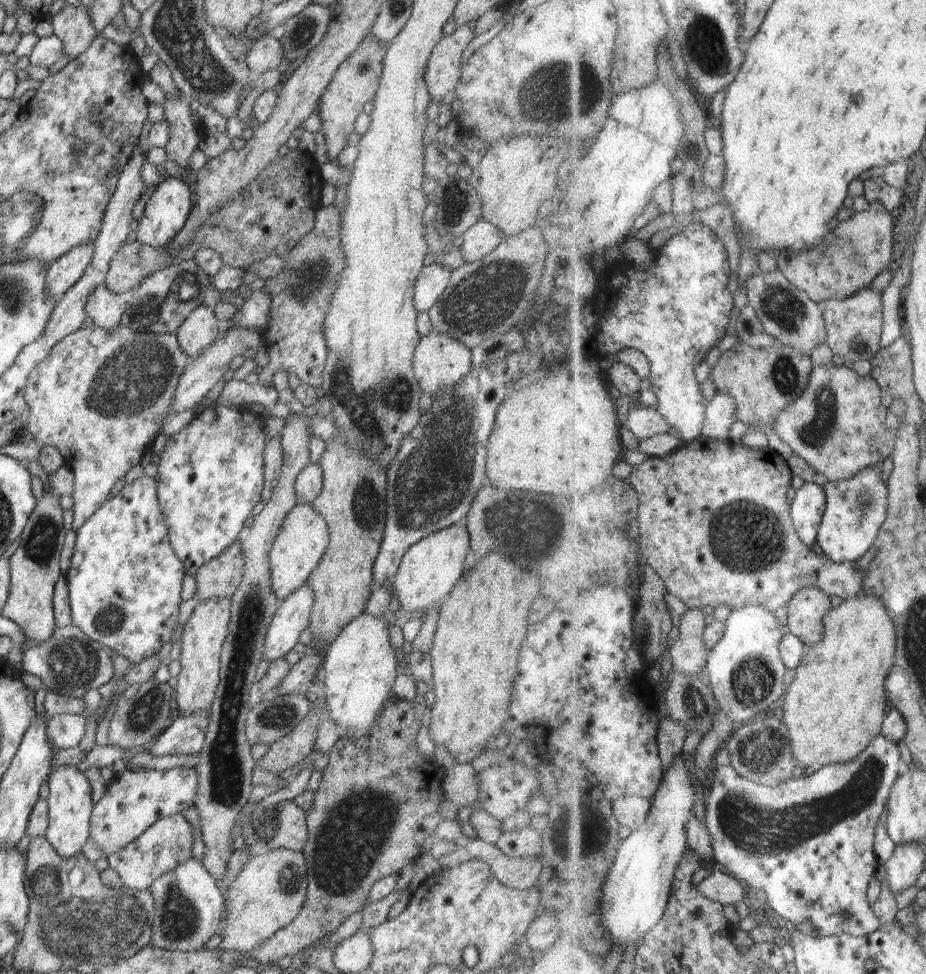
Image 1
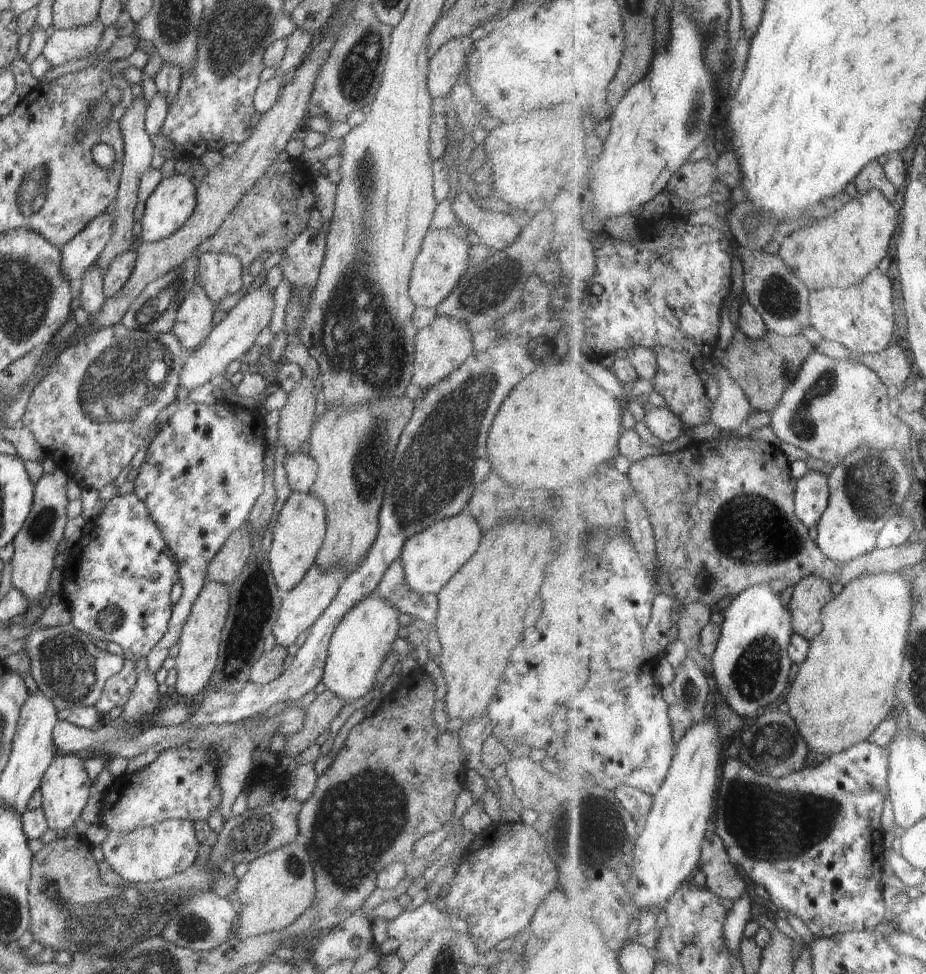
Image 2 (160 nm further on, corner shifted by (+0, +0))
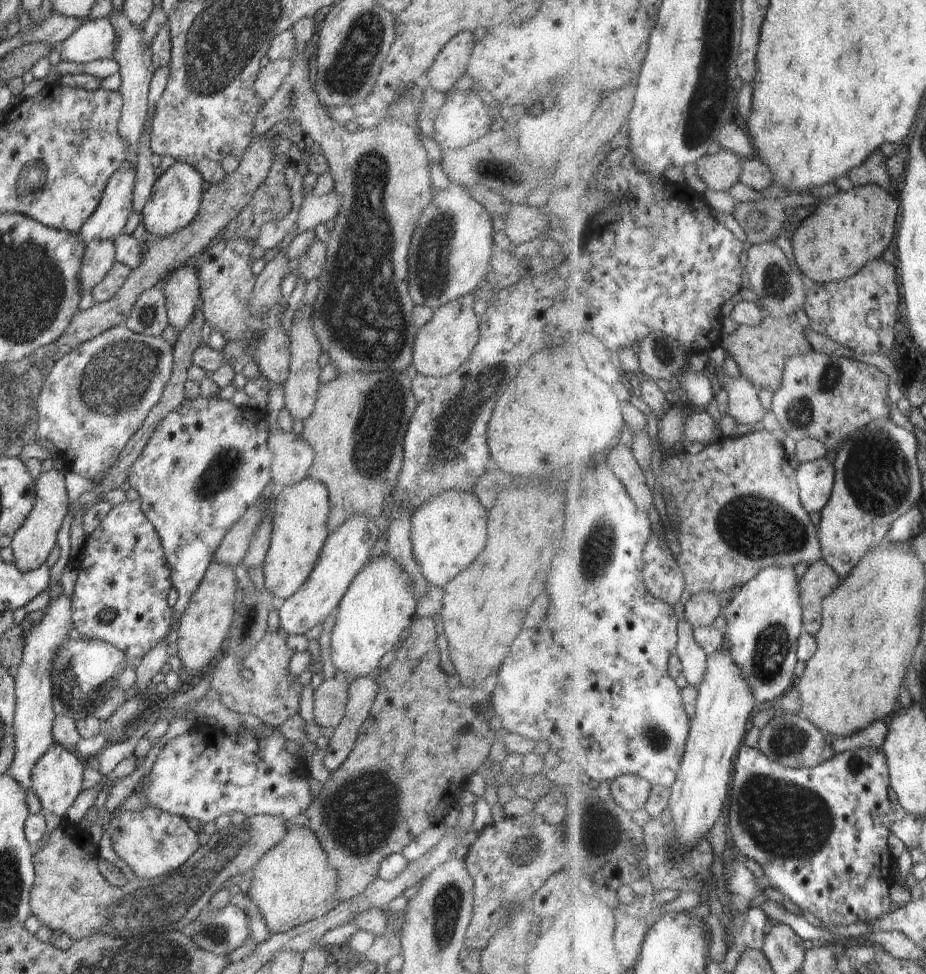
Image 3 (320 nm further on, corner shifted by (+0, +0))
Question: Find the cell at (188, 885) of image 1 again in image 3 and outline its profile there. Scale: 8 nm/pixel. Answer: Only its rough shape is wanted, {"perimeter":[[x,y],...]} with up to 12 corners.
{"perimeter":[[229,904],[182,930],[198,948],[228,955],[251,944],[247,912]]}

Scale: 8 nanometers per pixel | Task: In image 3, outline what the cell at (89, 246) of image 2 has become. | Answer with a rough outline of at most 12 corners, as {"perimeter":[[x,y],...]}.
{"perimeter":[[136,168],[112,173],[77,234],[85,246],[122,235],[133,212]]}

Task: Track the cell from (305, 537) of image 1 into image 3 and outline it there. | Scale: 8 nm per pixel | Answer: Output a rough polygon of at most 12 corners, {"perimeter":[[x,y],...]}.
{"perimeter":[[279,488],[265,590],[290,599],[330,534],[327,489]]}

